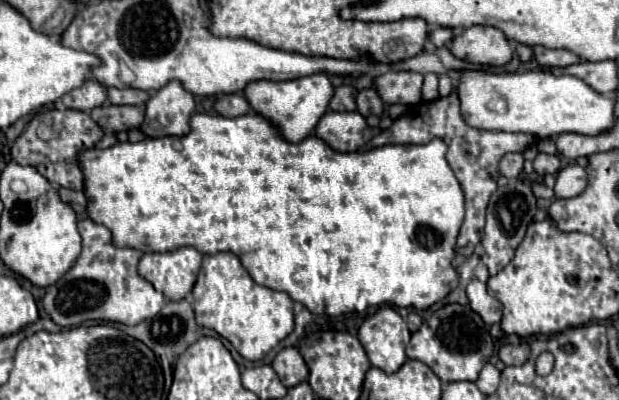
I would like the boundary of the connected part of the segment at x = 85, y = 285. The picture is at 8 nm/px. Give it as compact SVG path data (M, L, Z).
M91 218L79 222L79 234L83 238L81 256L61 280L47 288L43 296L43 306L51 320L67 328L79 326L87 320L121 322L133 326L147 318L153 318L163 308L165 298L151 286L151 282L143 280L137 274L137 262L143 252L135 248L115 246L111 232L105 226L95 224Z

